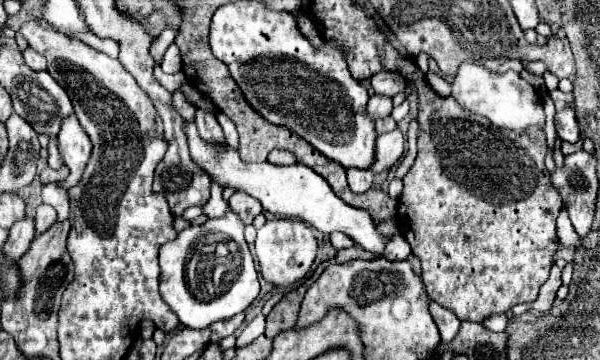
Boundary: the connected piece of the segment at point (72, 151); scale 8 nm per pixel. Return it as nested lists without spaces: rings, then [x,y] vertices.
[[[69,116],[63,120],[61,132],[57,136],[57,144],[59,144],[59,154],[65,166],[71,170],[71,174],[61,182],[61,186],[73,188],[81,180],[83,168],[91,158],[91,140],[81,128],[79,120],[75,116]]]

